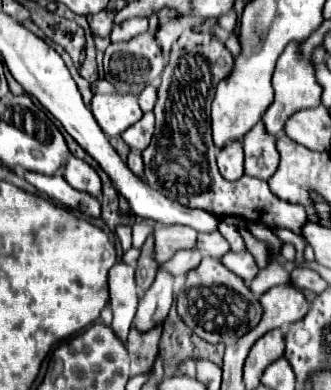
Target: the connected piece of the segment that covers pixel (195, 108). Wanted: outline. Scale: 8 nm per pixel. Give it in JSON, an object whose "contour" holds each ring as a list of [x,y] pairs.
{"contour":[[[218,36],[208,38],[200,46],[190,44],[170,52],[170,62],[162,72],[162,84],[154,106],[154,138],[142,150],[146,184],[160,194],[166,194],[166,198],[186,202],[190,208],[204,208],[222,218],[236,216],[270,228],[286,228],[302,236],[306,224],[306,210],[302,210],[302,206],[274,198],[268,184],[262,180],[242,176],[238,182],[226,182],[218,172],[216,146],[210,134],[210,104],[216,86],[230,76],[232,66],[234,58]]]}

